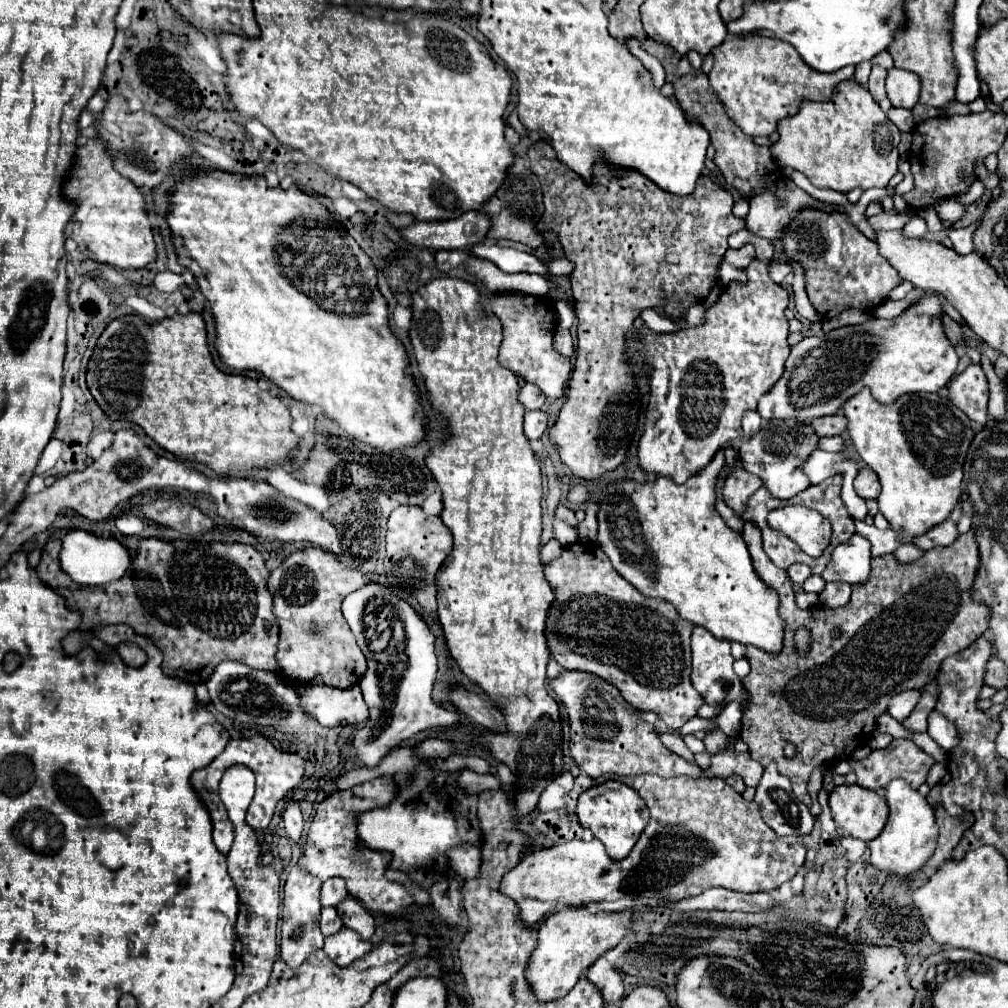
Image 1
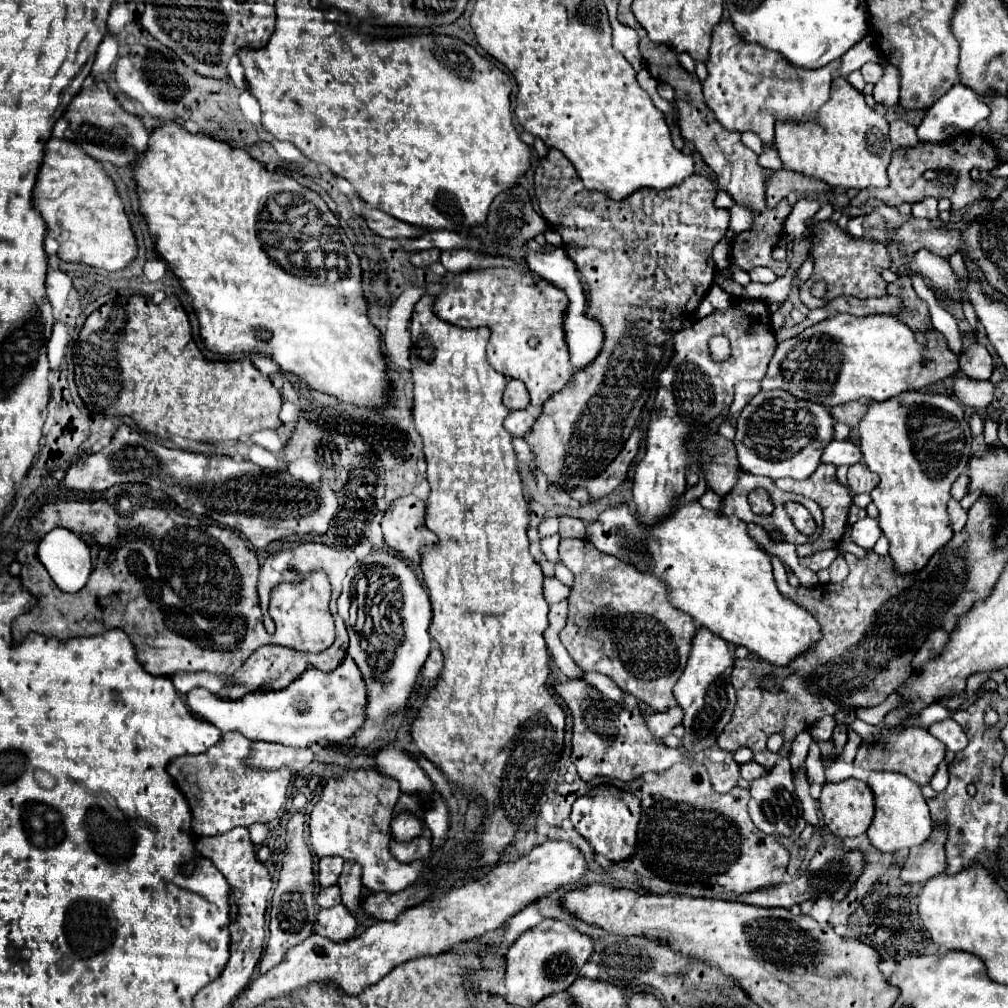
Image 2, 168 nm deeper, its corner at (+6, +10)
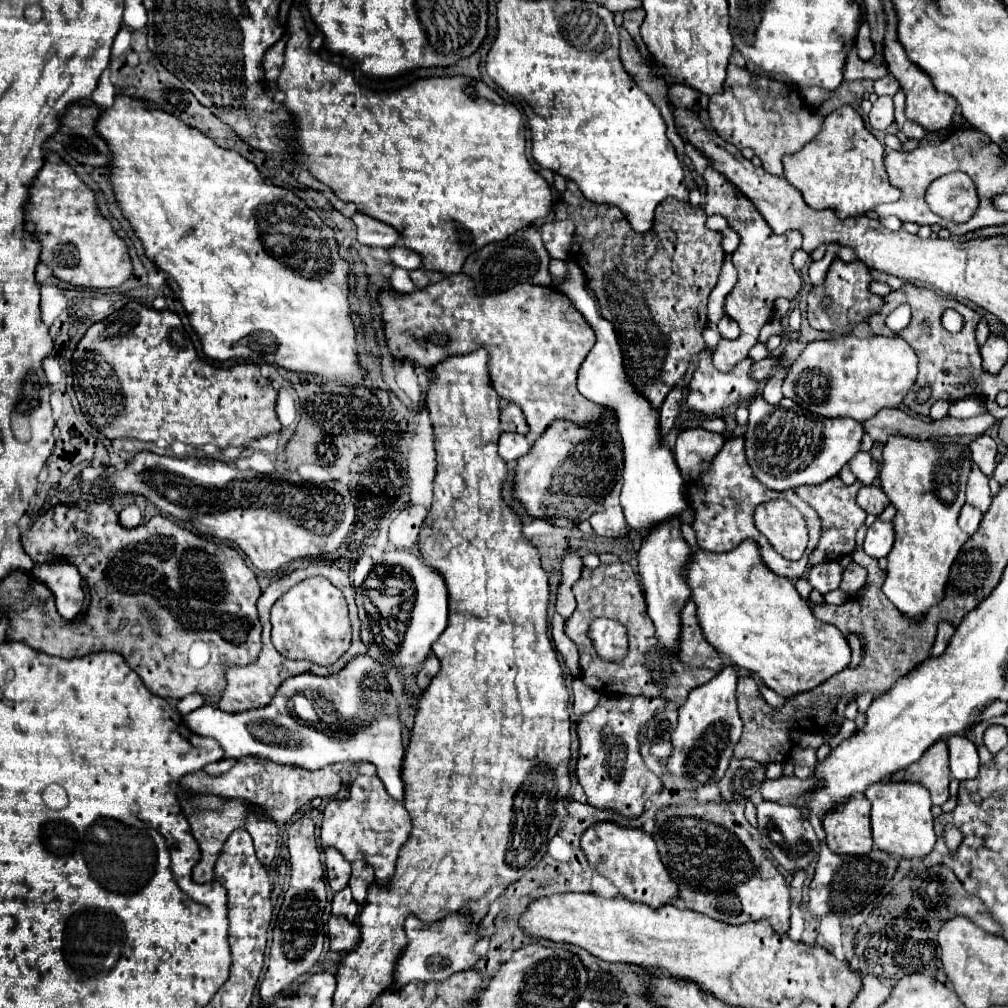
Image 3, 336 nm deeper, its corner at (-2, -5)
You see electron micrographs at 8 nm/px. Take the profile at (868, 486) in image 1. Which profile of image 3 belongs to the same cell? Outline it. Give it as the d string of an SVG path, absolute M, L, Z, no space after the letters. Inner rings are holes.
M863 486L857 492L857 504L867 512L867 514L881 514L883 508L889 504L889 498L879 486Z

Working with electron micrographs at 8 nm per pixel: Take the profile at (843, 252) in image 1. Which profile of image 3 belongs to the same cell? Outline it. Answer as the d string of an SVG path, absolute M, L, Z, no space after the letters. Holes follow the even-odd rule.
M835 258L829 266L829 272L827 272L827 278L821 286L815 286L811 288L809 292L809 324L817 330L825 330L825 332L839 332L839 334L847 334L851 332L859 322L865 322L869 320L869 316L881 312L883 308L883 298L881 296L875 296L869 286L873 282L873 276L871 276L871 270L867 264L861 264L859 260L857 262L843 262L839 258ZM823 296L829 296L833 300L831 308L821 308L821 300Z

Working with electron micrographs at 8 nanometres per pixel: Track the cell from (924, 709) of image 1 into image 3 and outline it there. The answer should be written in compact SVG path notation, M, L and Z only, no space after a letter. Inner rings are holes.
M941 622L939 624L939 632L937 632L937 638L935 638L935 644L931 648L931 656L941 656L945 652L945 648L949 646L951 642L951 636L955 634L955 628L949 624L949 622Z

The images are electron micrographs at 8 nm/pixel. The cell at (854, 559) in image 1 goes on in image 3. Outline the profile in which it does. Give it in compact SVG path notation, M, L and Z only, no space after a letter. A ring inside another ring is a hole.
M875 520L869 530L867 530L867 536L865 536L865 552L871 556L871 558L883 558L889 554L891 546L895 542L895 536L893 536L893 528L891 528L891 522L881 522L881 520Z

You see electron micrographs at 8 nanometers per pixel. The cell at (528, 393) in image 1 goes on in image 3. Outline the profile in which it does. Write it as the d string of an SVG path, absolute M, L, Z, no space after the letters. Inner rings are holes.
M507 404L501 412L503 412L501 414L503 432L517 432L517 434L527 434L529 432L525 416L523 416L521 408L517 408L517 404Z

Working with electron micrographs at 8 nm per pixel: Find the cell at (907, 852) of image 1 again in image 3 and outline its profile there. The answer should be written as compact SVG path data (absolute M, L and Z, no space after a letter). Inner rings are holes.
M877 782L865 790L865 796L871 800L871 824L873 824L873 842L879 850L899 856L899 858L925 858L935 846L935 830L931 816L929 792L921 784L905 782Z

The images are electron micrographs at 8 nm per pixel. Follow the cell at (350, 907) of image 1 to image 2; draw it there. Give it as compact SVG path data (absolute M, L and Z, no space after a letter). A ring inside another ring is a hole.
M345 861L343 873L339 877L339 887L341 887L341 903L349 911L359 909L361 891L363 891L363 885L361 885L361 865Z

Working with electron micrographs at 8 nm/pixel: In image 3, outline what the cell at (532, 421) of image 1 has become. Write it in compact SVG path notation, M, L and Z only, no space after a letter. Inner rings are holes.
M503 432L501 440L499 440L499 454L505 456L507 462L515 462L521 456L525 456L529 452L531 444L527 440L527 436L523 434L513 434L513 432Z

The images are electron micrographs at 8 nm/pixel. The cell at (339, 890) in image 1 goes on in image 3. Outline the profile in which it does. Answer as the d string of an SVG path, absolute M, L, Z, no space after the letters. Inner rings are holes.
M335 848L325 850L325 864L327 864L327 884L333 892L339 892L349 882L351 864Z

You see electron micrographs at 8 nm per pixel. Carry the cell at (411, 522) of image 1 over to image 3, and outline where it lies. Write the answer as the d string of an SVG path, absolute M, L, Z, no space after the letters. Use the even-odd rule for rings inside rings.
M409 506L389 526L389 540L397 550L411 550L419 540L419 528L427 516L427 508Z

